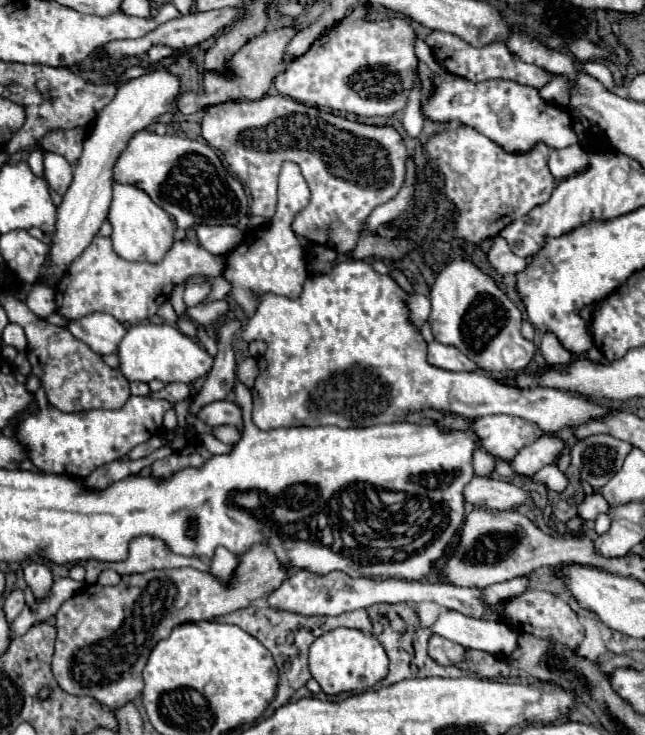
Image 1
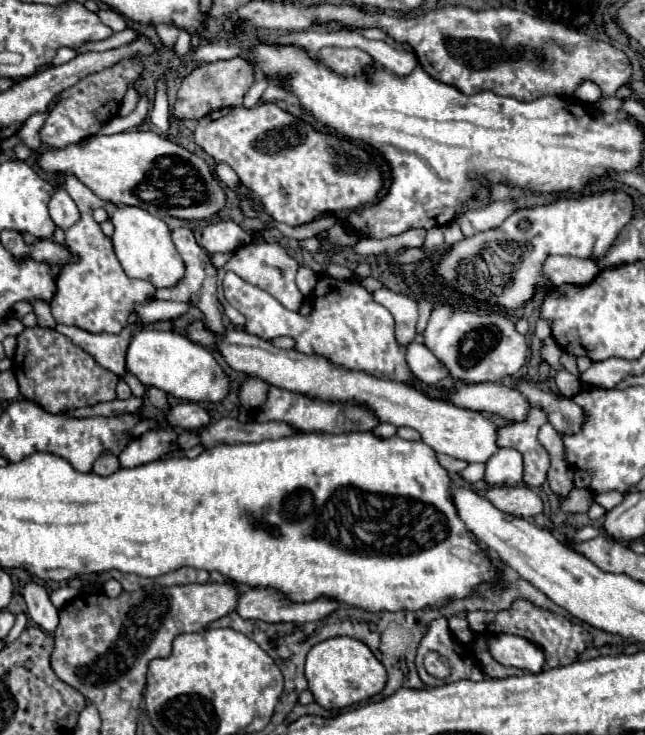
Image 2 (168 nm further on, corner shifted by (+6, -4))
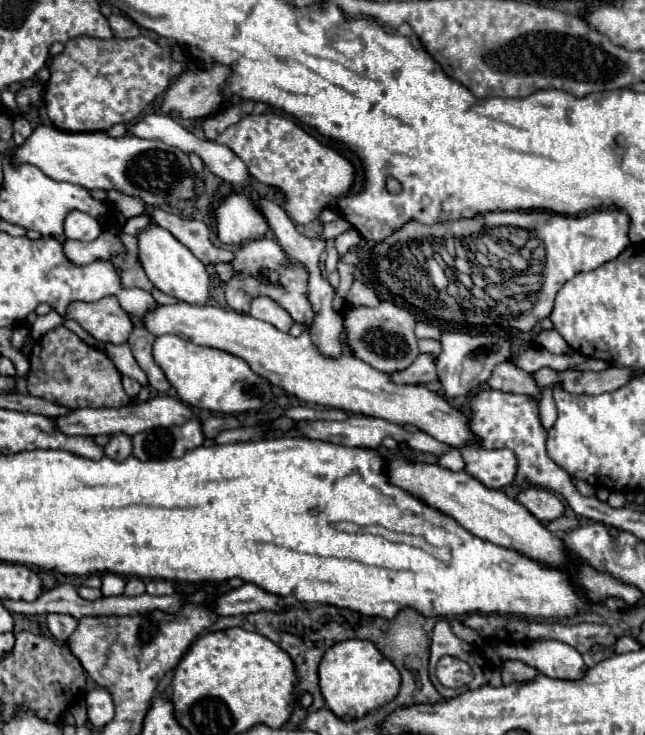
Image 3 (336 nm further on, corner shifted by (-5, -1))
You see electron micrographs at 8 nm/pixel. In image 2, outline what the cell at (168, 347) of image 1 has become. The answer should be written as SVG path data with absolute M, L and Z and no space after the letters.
M144 328L134 334L126 354L126 366L128 372L134 374L144 386L156 386L178 400L220 402L230 390L230 378L226 376L214 354L172 330L162 332Z

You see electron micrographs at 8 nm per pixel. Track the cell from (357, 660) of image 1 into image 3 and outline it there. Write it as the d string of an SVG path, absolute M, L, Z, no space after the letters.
M347 639L325 651L319 665L319 687L329 709L341 719L357 719L385 705L399 691L401 675L371 641Z

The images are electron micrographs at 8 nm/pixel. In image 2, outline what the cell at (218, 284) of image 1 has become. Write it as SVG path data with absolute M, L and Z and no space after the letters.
M134 313L130 314L129 319L132 319L131 323L120 334L88 334L86 330L80 330L76 326L66 326L66 324L58 324L56 330L68 336L82 350L88 350L88 354L92 354L102 368L114 372L116 376L124 376L126 374L126 350L130 346L132 332L149 326L140 324Z

